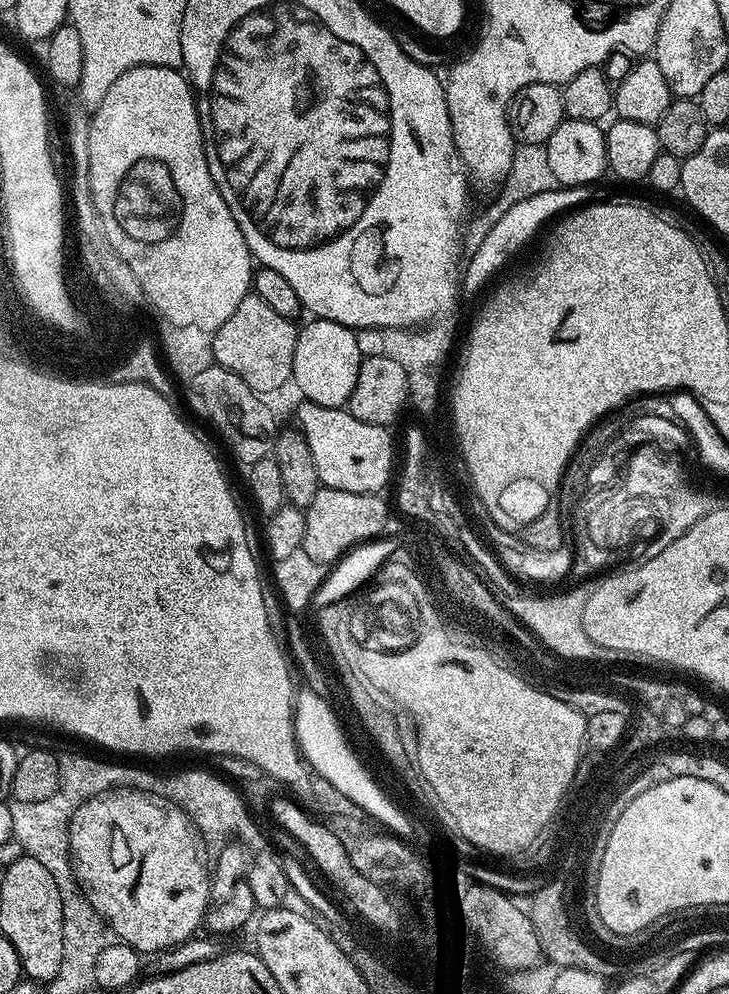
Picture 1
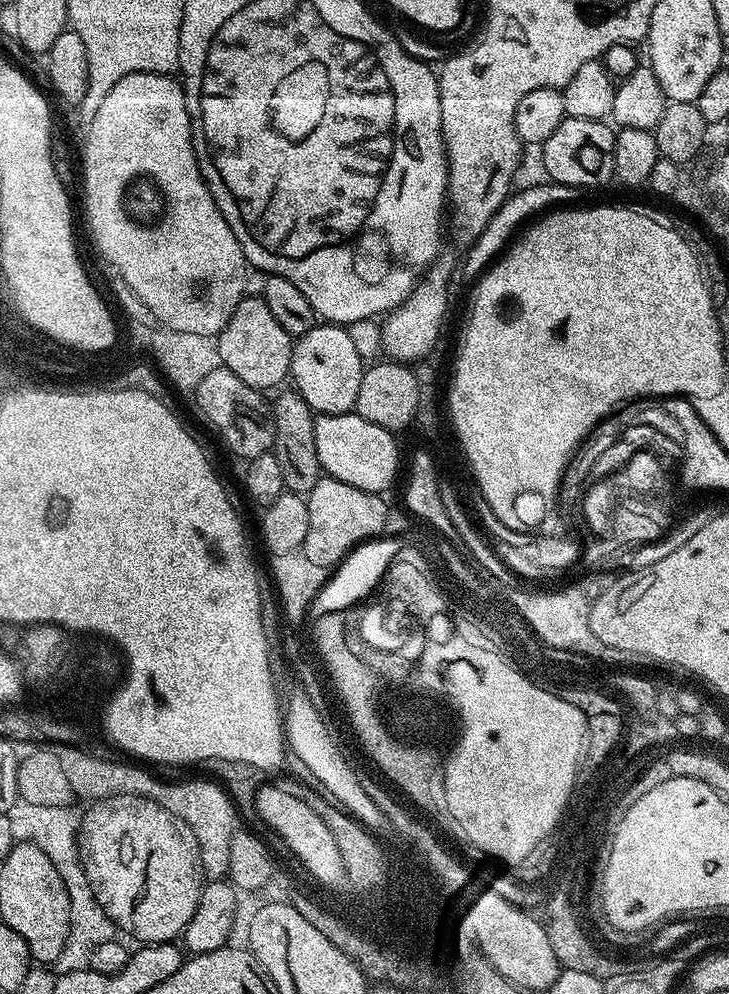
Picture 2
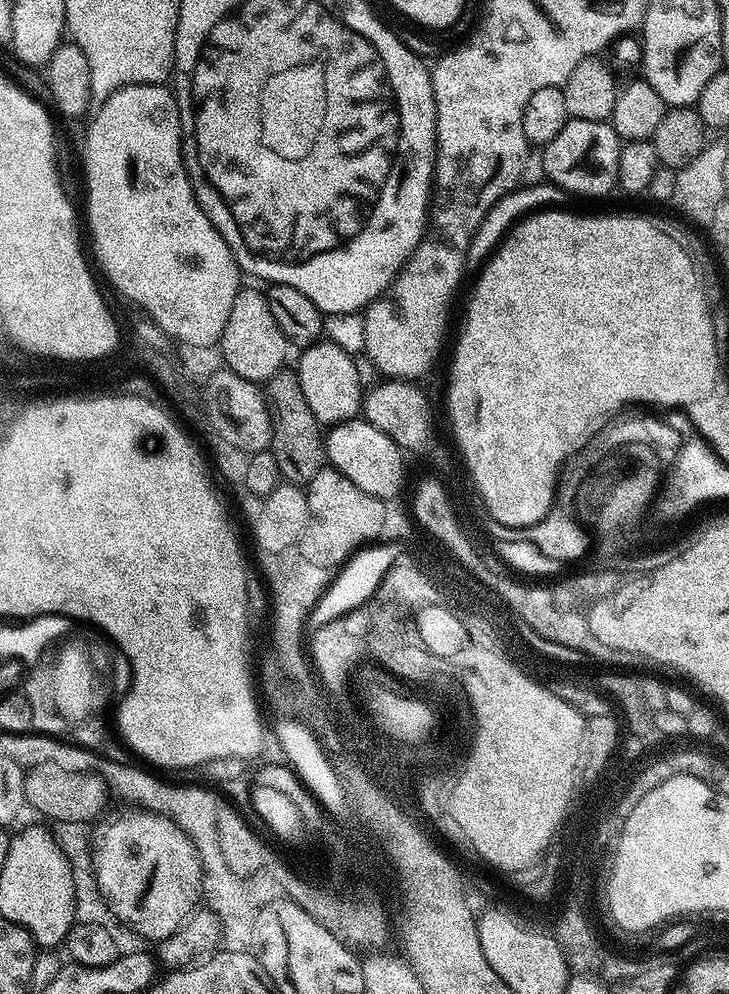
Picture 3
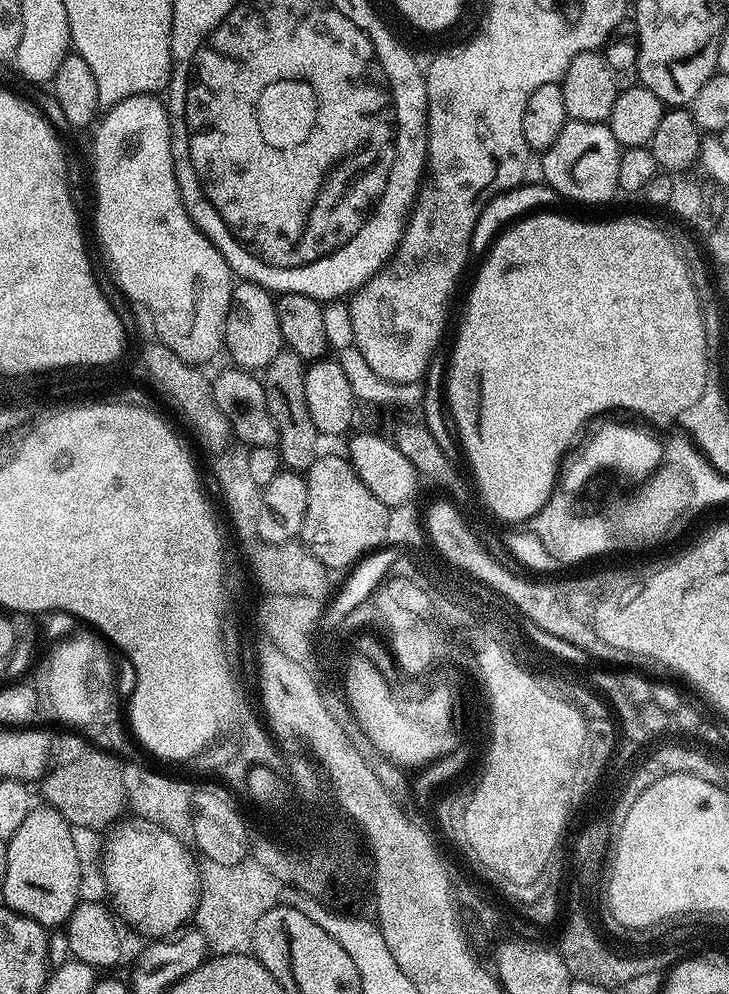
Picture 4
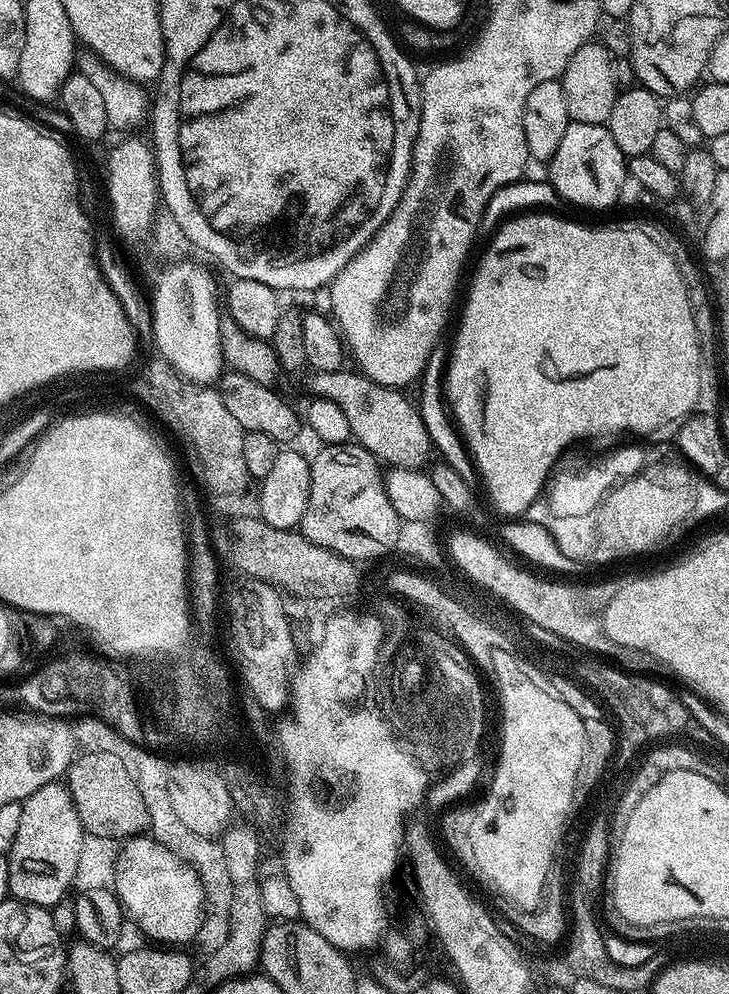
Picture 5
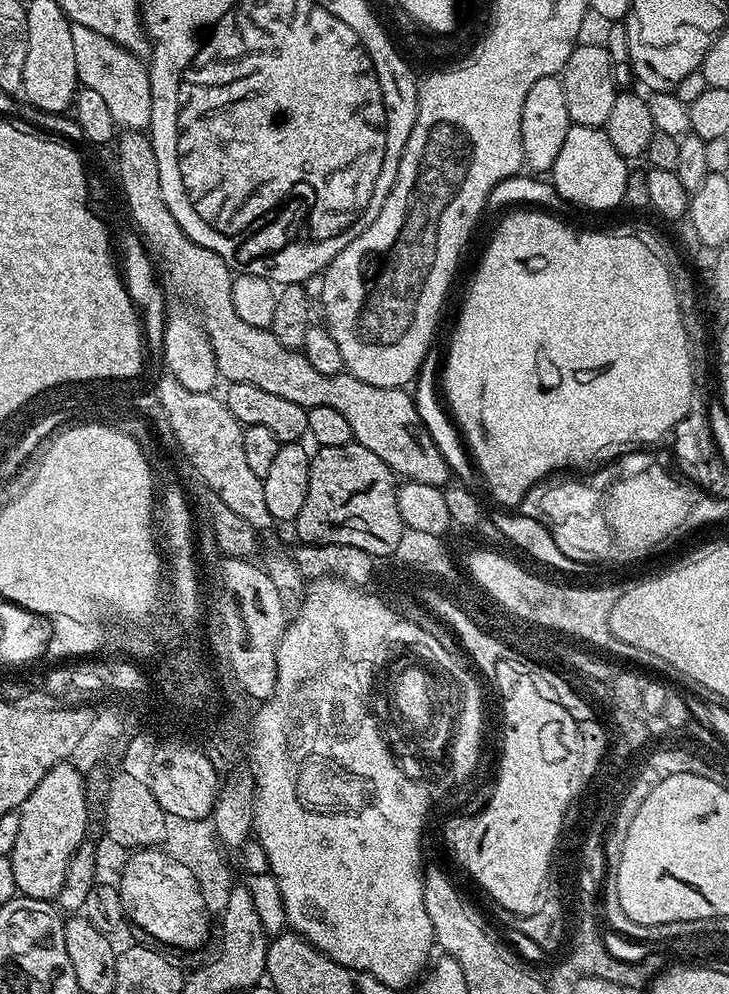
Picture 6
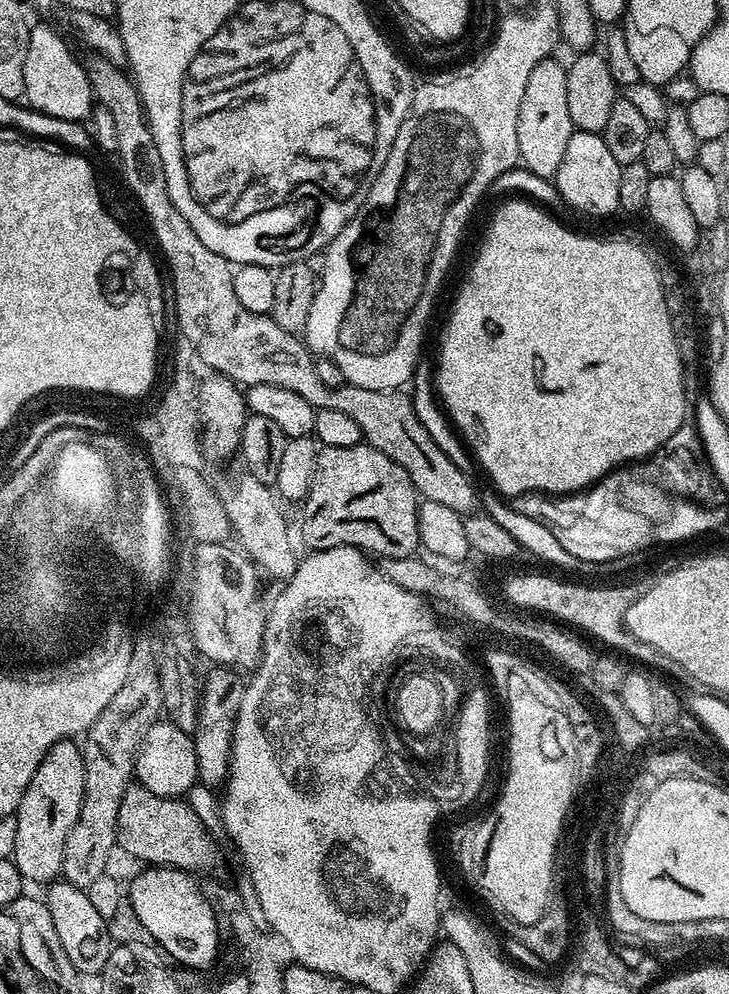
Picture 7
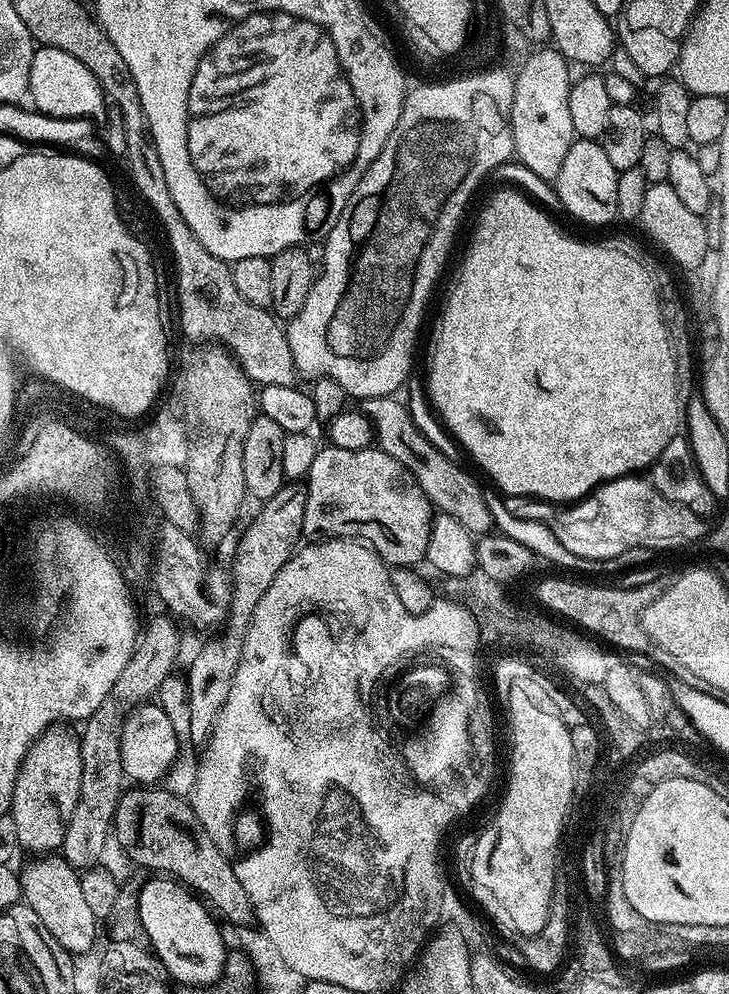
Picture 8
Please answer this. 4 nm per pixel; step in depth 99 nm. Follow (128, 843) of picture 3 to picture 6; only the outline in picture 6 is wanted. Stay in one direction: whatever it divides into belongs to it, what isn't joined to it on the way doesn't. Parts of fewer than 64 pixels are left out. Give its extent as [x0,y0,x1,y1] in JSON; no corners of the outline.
[118,846,210,948]

